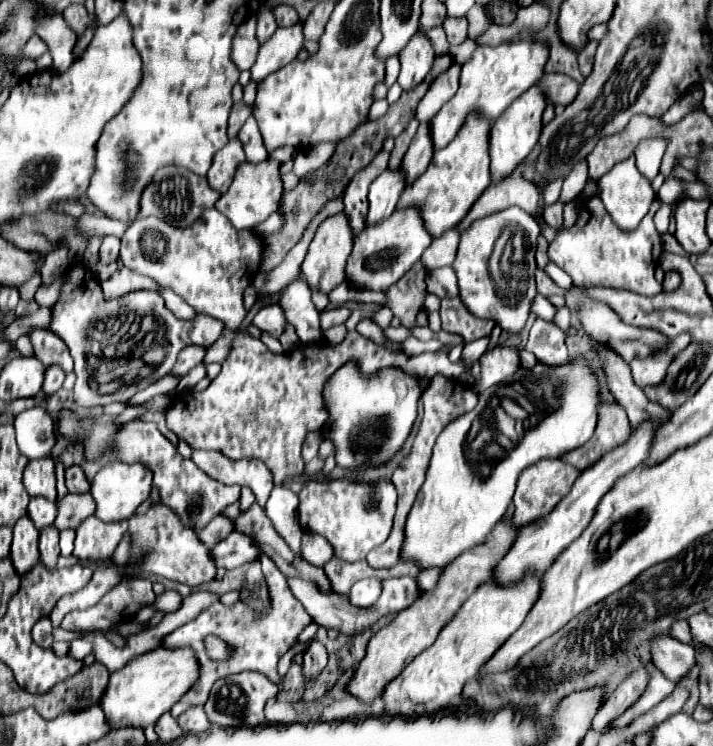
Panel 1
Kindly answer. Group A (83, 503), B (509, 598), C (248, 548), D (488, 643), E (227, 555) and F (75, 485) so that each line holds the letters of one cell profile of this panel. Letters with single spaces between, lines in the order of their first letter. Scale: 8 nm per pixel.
A
B D
C E
F

